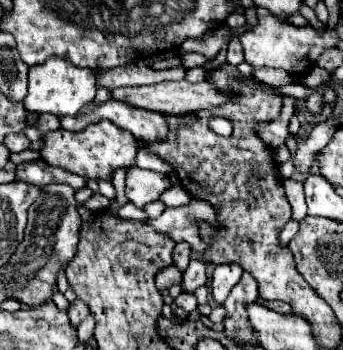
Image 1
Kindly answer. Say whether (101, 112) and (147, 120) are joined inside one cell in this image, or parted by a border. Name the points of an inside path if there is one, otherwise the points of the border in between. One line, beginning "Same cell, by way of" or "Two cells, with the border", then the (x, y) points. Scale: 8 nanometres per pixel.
Same cell, by way of (112, 110)

